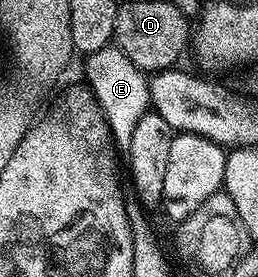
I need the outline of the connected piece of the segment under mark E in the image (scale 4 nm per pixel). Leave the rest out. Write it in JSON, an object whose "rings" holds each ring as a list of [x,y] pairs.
{"rings":[[[107,46],[89,53],[86,60],[86,80],[90,83],[89,95],[102,111],[115,145],[129,145],[136,122],[151,111],[150,82],[147,73],[137,68],[117,46]]]}

